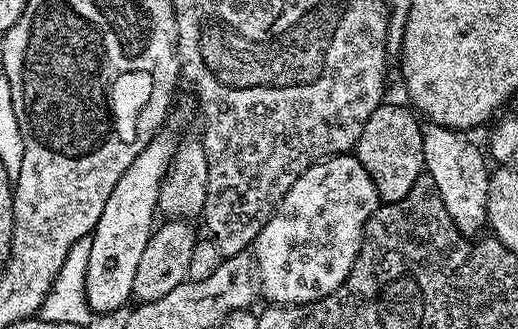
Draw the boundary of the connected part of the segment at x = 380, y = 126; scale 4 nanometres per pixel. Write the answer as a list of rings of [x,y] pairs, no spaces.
[[[383,102],[379,108],[372,110],[368,122],[364,122],[364,130],[356,145],[358,160],[364,170],[368,170],[378,191],[378,199],[383,204],[400,202],[400,198],[404,198],[404,194],[408,194],[408,190],[416,186],[426,167],[422,141],[423,125],[418,124],[419,117],[409,107],[406,108]]]

